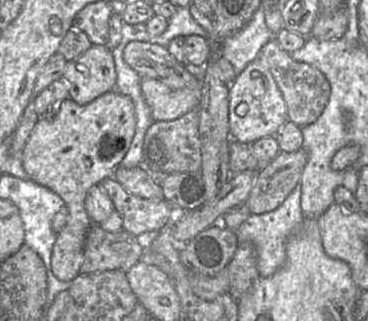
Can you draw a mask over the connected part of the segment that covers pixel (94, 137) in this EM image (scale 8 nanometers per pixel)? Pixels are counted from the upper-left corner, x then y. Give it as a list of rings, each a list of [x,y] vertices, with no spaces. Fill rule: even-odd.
[[[112,90],[85,105],[79,105],[68,97],[61,103],[53,118],[39,118],[31,130],[21,154],[23,168],[29,180],[59,195],[68,209],[66,225],[57,234],[51,255],[52,273],[61,281],[71,282],[79,274],[84,260],[85,239],[93,224],[85,210],[86,193],[91,186],[101,184],[103,180],[112,176],[130,147],[135,127],[136,117],[132,100]]]

